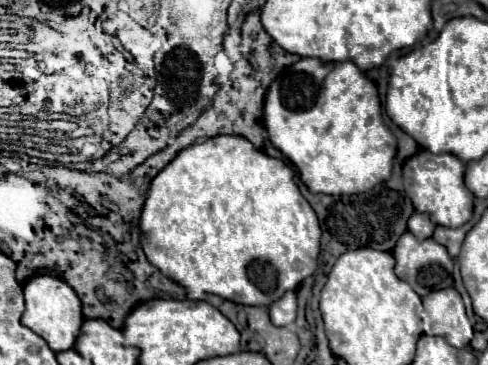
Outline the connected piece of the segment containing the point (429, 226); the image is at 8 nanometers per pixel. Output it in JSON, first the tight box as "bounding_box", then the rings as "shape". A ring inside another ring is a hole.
{"bounding_box":[408,211,434,241],"shape":[[[416,211],[416,213],[410,217],[410,221],[408,221],[408,231],[414,233],[414,235],[422,241],[422,239],[432,237],[434,223],[430,221],[430,217],[428,217],[426,213],[418,213],[418,211]]]}

